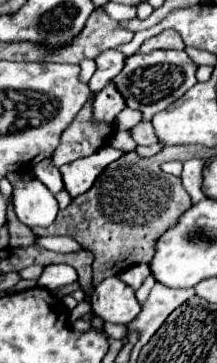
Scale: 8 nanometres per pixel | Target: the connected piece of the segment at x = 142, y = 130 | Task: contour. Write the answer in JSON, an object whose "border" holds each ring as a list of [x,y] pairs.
{"border":[[[141,121],[137,123],[133,129],[129,129],[133,141],[137,145],[153,145],[155,143],[155,135],[153,135],[153,127],[149,121]]]}

